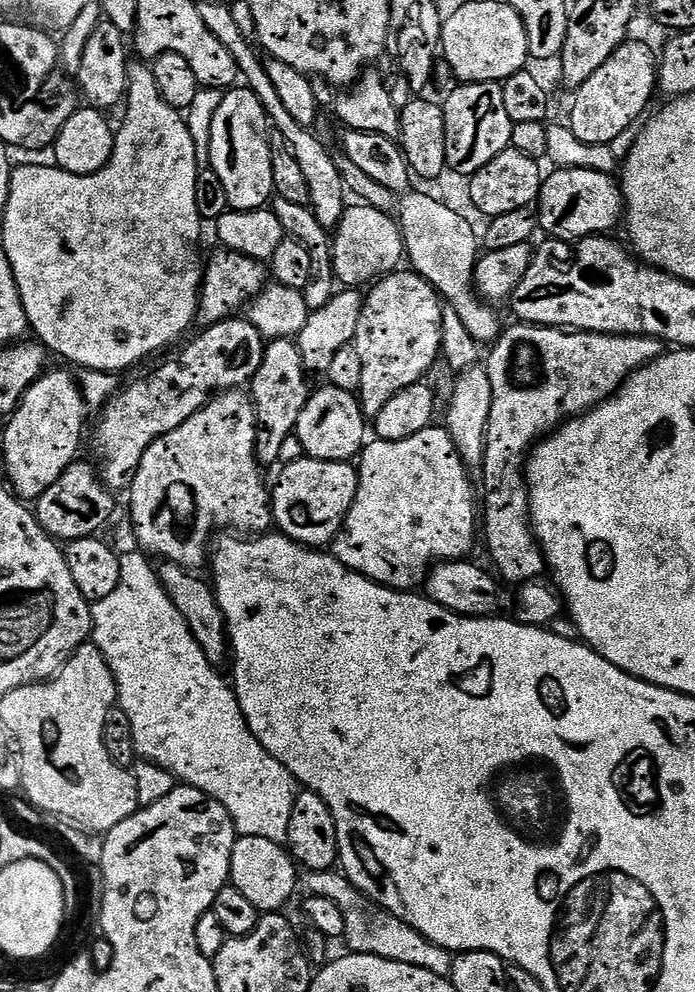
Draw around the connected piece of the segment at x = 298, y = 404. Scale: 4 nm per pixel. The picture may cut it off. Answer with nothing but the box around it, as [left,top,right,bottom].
[250,339,310,465]

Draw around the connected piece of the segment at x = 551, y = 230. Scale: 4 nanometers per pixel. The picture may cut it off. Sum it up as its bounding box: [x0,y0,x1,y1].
[534,167,622,244]

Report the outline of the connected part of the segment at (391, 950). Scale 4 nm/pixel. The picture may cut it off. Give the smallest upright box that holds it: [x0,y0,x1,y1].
[302,871,441,969]

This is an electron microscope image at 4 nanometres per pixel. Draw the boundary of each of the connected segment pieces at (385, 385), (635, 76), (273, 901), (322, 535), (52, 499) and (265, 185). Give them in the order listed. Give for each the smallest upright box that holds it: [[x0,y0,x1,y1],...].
[[354,270,442,418],[567,38,658,145],[228,836,298,914],[272,459,357,545],[34,462,116,542],[209,86,274,212]]

